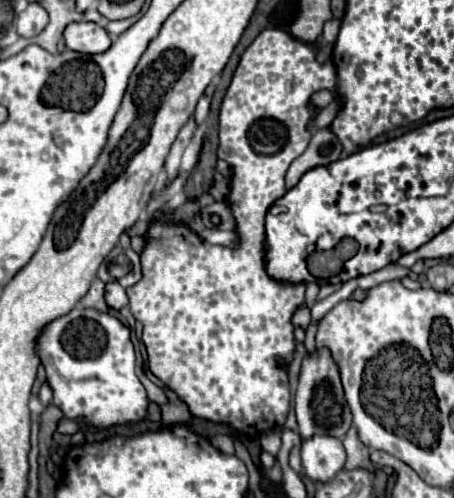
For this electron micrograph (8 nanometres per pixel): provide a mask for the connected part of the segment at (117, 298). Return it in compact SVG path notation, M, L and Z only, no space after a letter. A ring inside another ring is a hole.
M112 281L112 283L106 283L106 293L104 293L104 299L108 303L108 307L112 309L122 309L124 305L128 305L128 295L126 295L126 289Z

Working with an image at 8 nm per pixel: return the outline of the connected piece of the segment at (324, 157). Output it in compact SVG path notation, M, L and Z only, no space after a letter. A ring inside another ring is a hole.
M330 129L316 131L312 135L306 151L292 161L292 165L286 173L286 189L292 189L306 171L338 161L340 153L342 153L342 145L338 143L338 139L332 135Z

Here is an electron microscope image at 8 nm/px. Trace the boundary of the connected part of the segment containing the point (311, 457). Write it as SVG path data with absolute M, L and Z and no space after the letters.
M314 435L302 441L302 467L304 473L316 481L330 481L338 471L342 471L346 453L340 439L330 435Z

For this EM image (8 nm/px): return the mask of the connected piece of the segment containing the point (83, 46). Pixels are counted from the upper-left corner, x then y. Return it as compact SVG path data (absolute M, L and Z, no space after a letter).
M88 21L70 23L64 31L64 39L68 49L80 53L104 53L112 45L112 39L106 33L106 29L100 27L98 23Z

